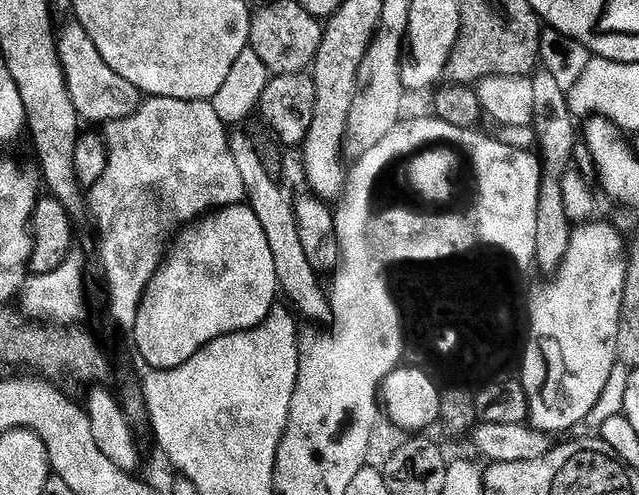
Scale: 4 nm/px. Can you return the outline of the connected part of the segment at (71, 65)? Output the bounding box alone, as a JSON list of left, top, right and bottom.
[57,22,137,126]

